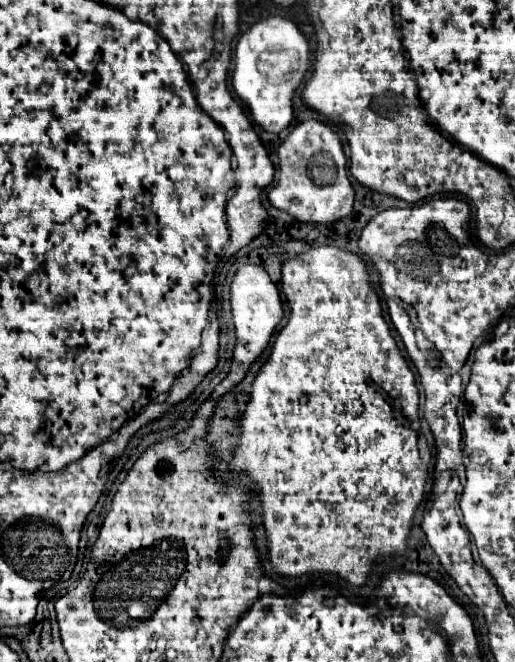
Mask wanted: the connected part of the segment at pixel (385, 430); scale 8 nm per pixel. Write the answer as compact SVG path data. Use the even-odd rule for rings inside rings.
M331 245L309 249L307 253L301 253L299 257L283 263L281 287L291 305L289 323L277 333L273 349L271 349L271 357L265 363L265 367L261 367L259 375L253 381L253 393L251 393L251 401L249 401L247 411L241 421L239 447L235 449L235 455L233 455L231 473L247 477L261 491L261 505L263 505L263 517L265 517L273 571L279 571L285 577L299 577L301 573L309 573L309 571L331 571L353 585L363 585L367 581L367 573L371 571L373 559L377 555L405 551L413 513L423 499L427 465L431 461L427 441L421 431L415 431L411 425L403 427L393 417L393 405L395 405L401 409L401 413L405 415L405 419L409 423L419 423L419 419L415 421L415 413L419 409L419 391L417 391L415 377L413 377L409 365L403 359L395 339L391 337L389 325L383 319L381 301L379 301L377 291L373 289L371 273L359 255L343 251L339 247L331 247ZM383 393L387 393L391 397L393 405L389 405L385 401Z

